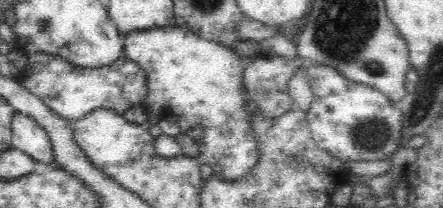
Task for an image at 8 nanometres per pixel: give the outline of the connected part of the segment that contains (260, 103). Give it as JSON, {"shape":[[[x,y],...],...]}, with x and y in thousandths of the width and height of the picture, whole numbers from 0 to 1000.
{"shape":[[[621,269],[616,284],[612,274],[589,274],[571,298],[560,298],[553,317],[546,365],[546,389],[551,423],[555,428],[555,462],[571,490],[576,519],[589,538],[598,563],[605,563],[609,577],[619,567],[630,567],[639,548],[661,524],[659,481],[655,476],[648,394],[657,380],[657,365],[666,361],[670,337],[677,337],[686,288],[673,274],[661,279],[661,288],[646,288],[634,269]]]}

